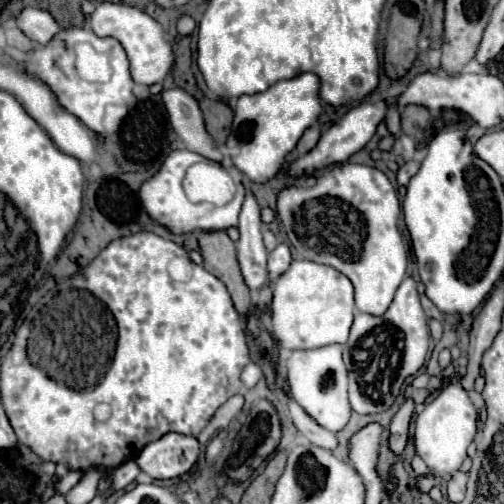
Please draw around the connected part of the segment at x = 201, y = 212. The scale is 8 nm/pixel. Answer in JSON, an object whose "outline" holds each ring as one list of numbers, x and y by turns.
{"outline":[[175,149,171,151,161,169,149,177,147,181,141,183,141,189,139,189,139,199,141,199,141,205,143,209,147,211,147,215,159,223,161,227,167,227,171,233,175,235,185,235,185,233,197,233,197,231,205,231,205,233,211,233,211,231,227,231,229,227,237,227,237,215,241,211,241,203,243,203,243,195,245,195,245,189,241,187,241,183,237,183,237,193,233,197,233,201,229,201,225,207,215,207,211,203,191,203,183,191,183,179,185,179,185,173,187,169,201,161,201,157,193,151,187,151,187,149]]}

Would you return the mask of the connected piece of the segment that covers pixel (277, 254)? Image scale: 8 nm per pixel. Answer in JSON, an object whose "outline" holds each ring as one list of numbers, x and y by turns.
{"outline":[[277,245,275,251,269,253,269,263,267,263,267,273,269,279,275,281,279,275,283,275,289,269,291,263,291,251,287,245]]}

